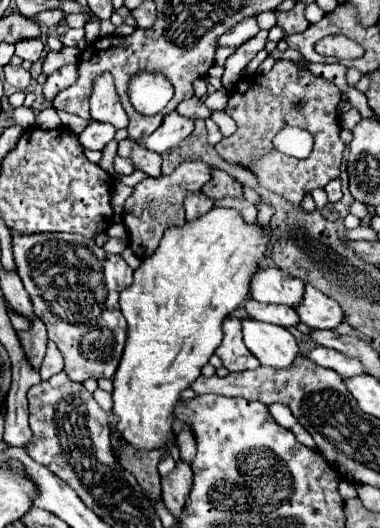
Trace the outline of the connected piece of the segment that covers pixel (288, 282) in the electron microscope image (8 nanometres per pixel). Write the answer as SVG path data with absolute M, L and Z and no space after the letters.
M259 267L249 283L249 293L261 303L283 303L295 307L303 297L303 281L277 267Z

